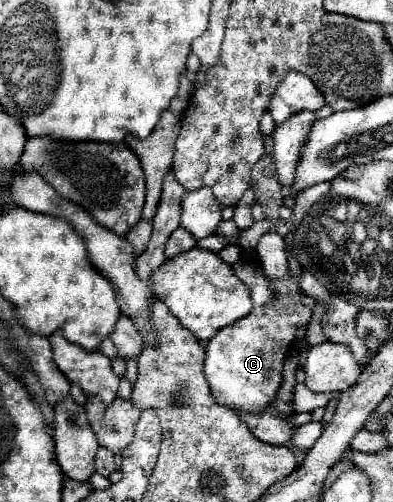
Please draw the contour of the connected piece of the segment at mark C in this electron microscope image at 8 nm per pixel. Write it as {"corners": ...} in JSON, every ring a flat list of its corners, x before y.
{"corners":[[243,259,233,265,233,271,249,287,253,299,253,311,233,325,219,329,209,341,205,353,205,377,209,381,211,393,217,403,229,409,241,409,247,413,261,413,275,395,283,381,283,363,289,347,295,341,295,333,307,327,311,319,311,309,305,305,283,305,273,299,273,291,267,285,263,269,259,269,251,259]]}

